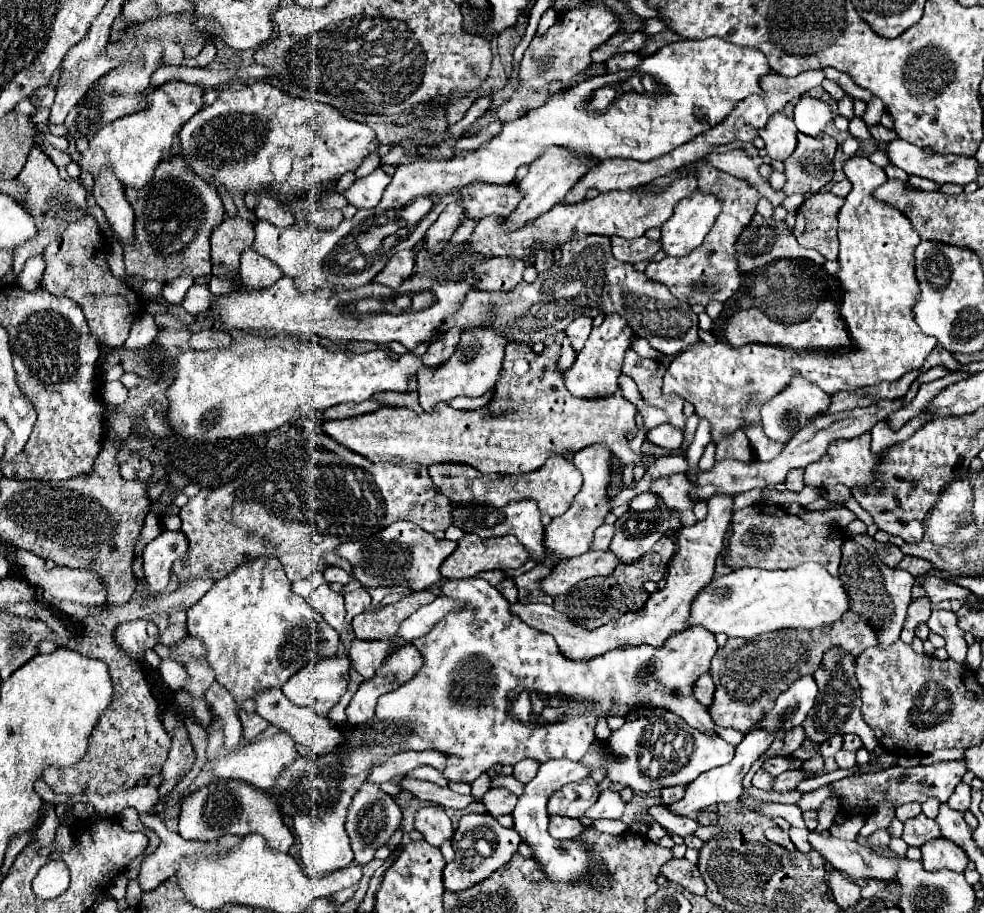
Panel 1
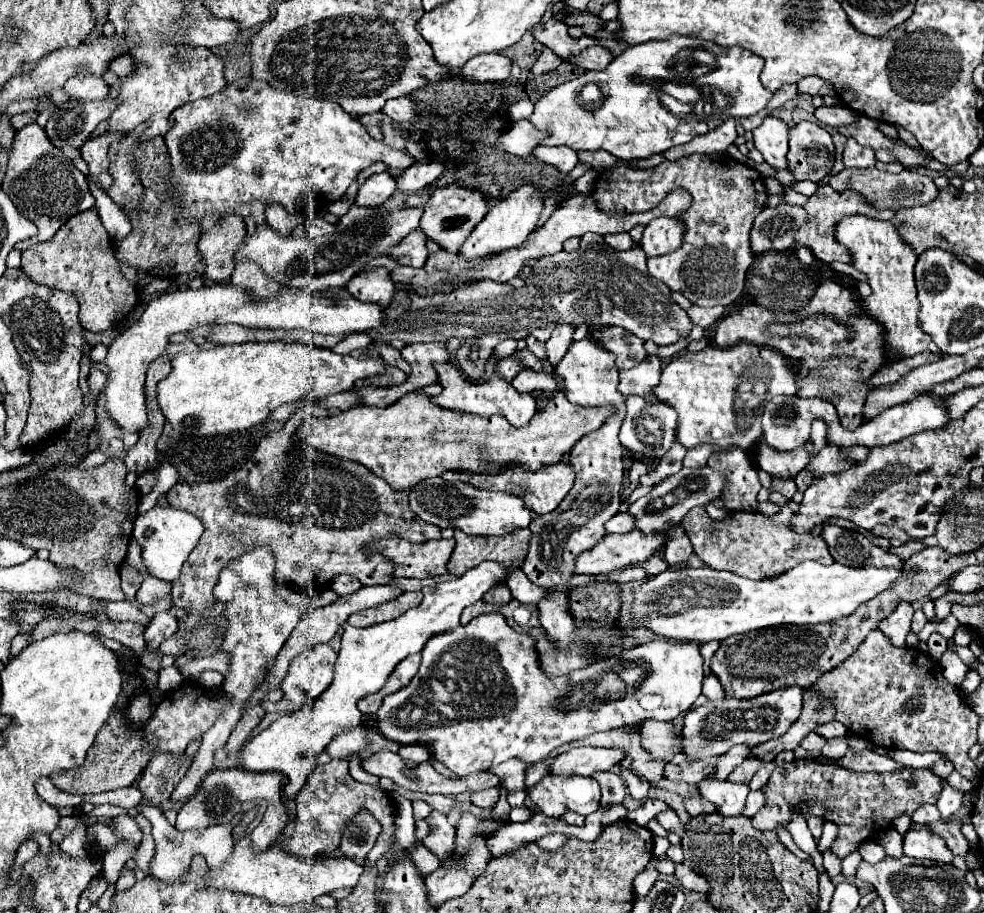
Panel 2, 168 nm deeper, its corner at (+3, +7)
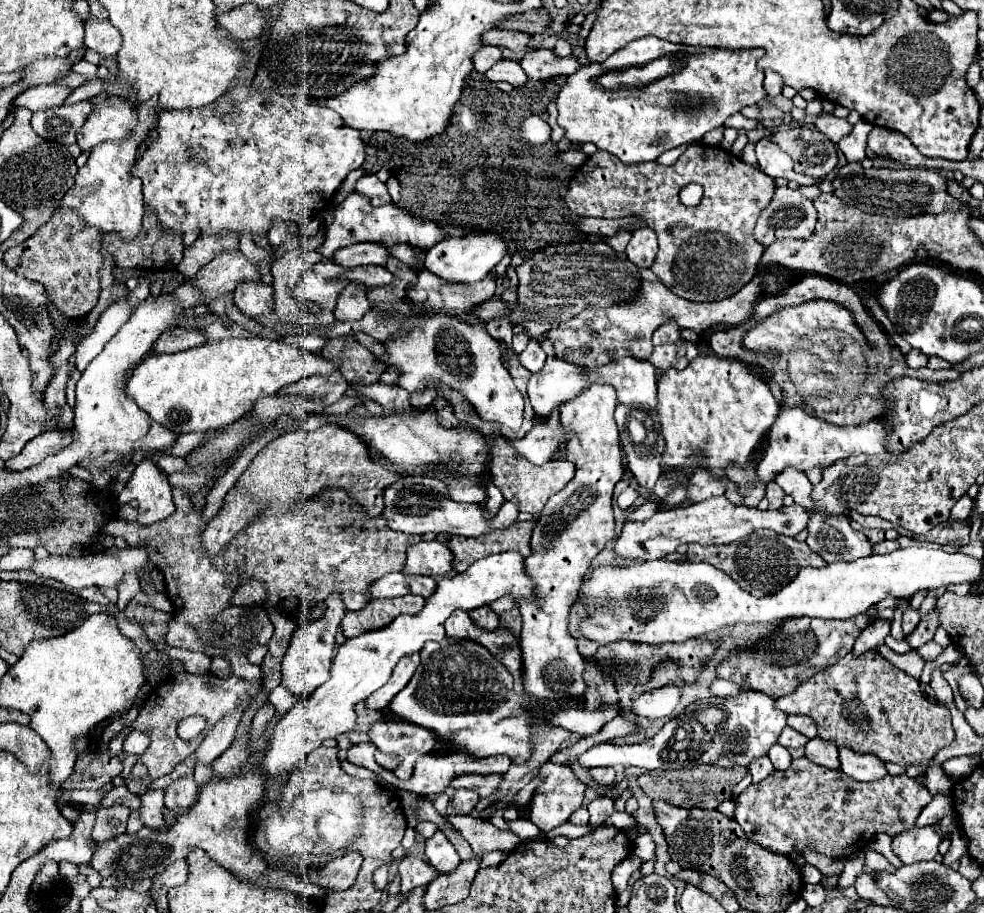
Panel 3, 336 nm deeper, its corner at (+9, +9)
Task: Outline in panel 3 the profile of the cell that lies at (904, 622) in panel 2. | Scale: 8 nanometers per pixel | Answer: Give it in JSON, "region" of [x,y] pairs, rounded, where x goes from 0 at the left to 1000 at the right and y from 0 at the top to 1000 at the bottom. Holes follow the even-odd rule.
{"region":[[[891,678],[887,680],[881,689],[875,691],[875,696],[871,698],[869,702],[869,709],[867,709],[867,715],[869,717],[875,717],[879,715],[881,711],[887,711],[887,709],[893,709],[899,704],[899,698],[903,696],[903,689],[905,689],[905,680],[903,678]]]}

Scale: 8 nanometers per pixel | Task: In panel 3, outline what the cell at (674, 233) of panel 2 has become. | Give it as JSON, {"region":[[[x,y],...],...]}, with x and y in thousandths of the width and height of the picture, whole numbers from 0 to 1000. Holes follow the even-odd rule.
{"region":[[[662,249],[645,251],[635,277],[651,295],[660,292],[664,288],[666,279],[668,279],[668,257],[666,257],[666,253]]]}

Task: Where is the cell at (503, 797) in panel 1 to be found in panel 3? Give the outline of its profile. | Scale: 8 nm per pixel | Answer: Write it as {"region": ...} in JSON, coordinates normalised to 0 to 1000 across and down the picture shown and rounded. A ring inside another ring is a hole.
{"region":[[[464,864],[460,873],[460,882],[466,893],[477,893],[483,886],[485,877],[487,877],[487,871],[481,864]]]}

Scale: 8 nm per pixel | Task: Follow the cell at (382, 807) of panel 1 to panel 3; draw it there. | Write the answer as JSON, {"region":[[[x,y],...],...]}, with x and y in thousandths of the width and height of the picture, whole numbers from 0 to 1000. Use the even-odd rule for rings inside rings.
{"region":[[[353,932],[351,936],[334,943],[330,950],[326,950],[326,954],[316,954],[314,958],[308,958],[308,961],[316,967],[332,972],[334,976],[349,976],[361,967],[367,945],[369,945],[367,934]]]}

